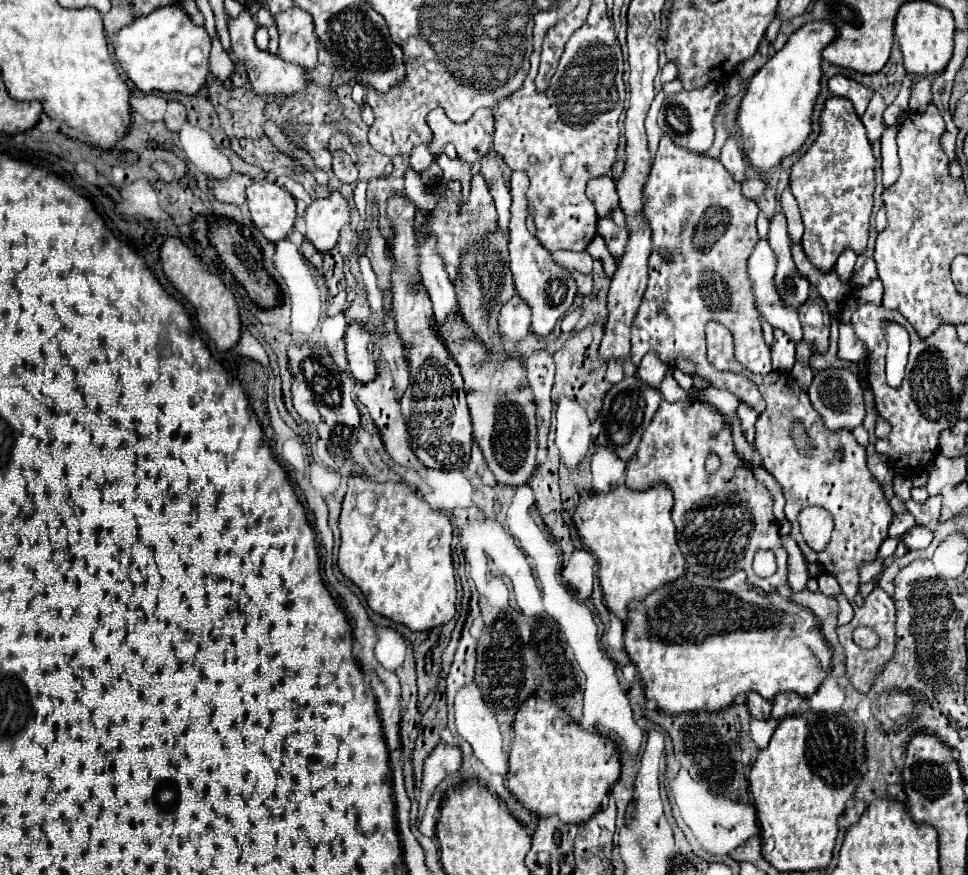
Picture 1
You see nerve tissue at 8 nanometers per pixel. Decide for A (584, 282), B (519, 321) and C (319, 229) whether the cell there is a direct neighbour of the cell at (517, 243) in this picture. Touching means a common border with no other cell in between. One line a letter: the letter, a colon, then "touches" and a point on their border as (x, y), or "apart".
A: touches (573, 281)
B: touches (529, 309)
C: apart

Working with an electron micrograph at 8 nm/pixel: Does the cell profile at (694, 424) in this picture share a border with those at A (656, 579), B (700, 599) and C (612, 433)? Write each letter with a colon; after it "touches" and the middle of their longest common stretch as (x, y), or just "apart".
A: touches (652, 486)
B: touches (732, 575)
C: touches (645, 430)

